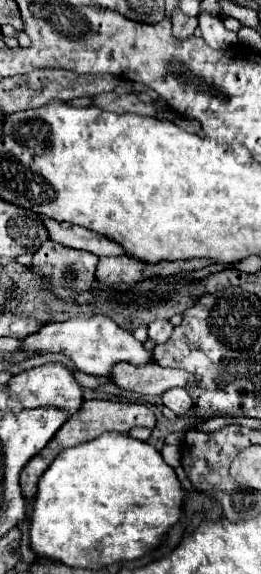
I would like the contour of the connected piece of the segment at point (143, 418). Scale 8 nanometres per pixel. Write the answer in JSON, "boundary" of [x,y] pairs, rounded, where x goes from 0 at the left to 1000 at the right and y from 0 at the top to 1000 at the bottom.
{"boundary":[[[352,695],[352,699],[322,699],[314,713],[284,723],[261,726],[261,733],[222,747],[222,754],[192,765],[192,772],[138,793],[115,800],[115,807],[84,817],[84,828],[77,828],[77,845],[84,845],[84,855],[107,869],[130,866],[138,859],[138,841],[153,834],[153,828],[192,814],[192,807],[215,800],[215,793],[230,786],[245,786],[253,779],[284,779],[284,775],[307,775],[307,772],[330,772],[360,761],[375,761],[383,754],[406,754],[406,751],[467,751],[467,754],[490,754],[498,747],[513,744],[567,744],[567,747],[590,747],[598,740],[598,723],[582,720],[582,713],[567,713],[559,706],[529,706],[529,702],[483,702],[483,699],[406,699],[406,695]]]}

